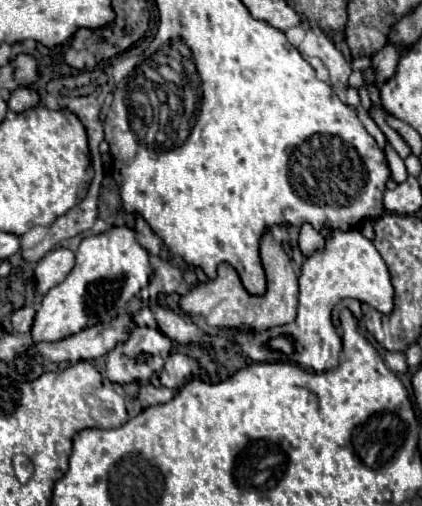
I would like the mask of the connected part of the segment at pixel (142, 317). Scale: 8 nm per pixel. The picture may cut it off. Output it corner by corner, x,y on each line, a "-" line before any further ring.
141,308
137,314
135,314
135,324
137,326
149,326
149,328
157,328
157,322
155,322
155,316
149,308

